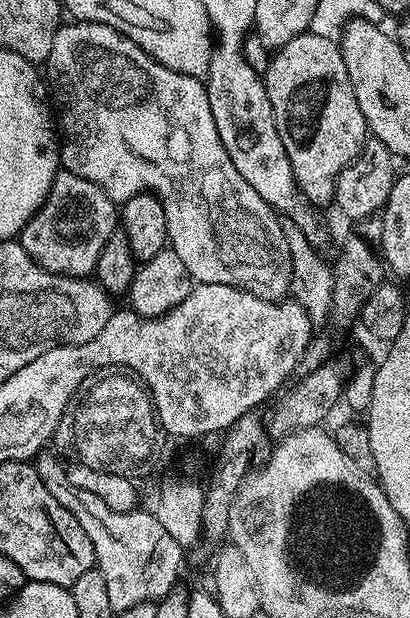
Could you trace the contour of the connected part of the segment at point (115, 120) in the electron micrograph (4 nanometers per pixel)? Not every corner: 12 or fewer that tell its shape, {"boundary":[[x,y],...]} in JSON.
{"boundary":[[60,25],[62,169],[153,193],[196,283],[288,297],[276,211],[200,79]]}

